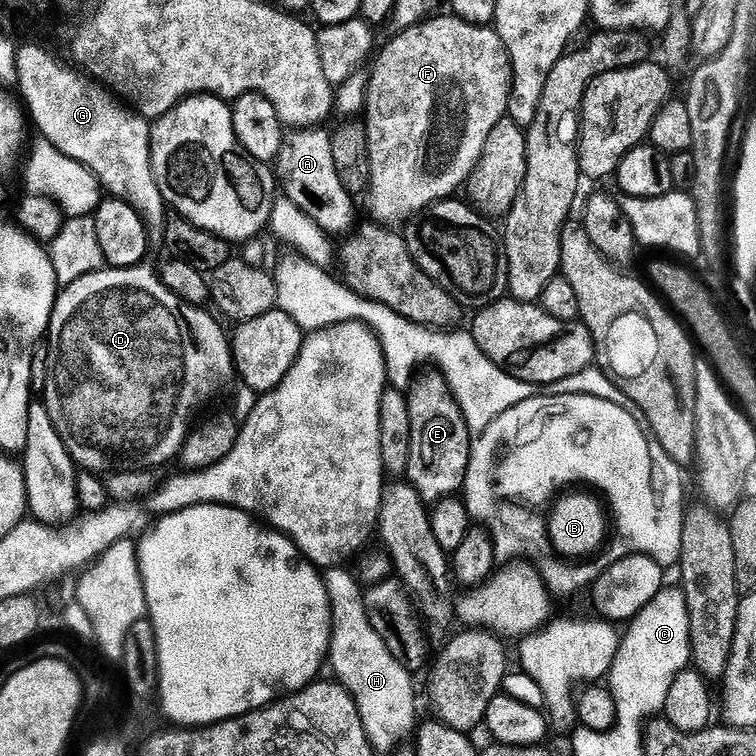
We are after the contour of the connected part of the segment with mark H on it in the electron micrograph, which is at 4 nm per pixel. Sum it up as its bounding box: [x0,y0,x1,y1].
[322,566,418,754]

